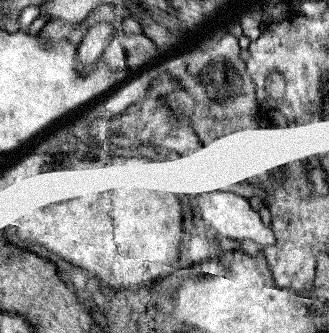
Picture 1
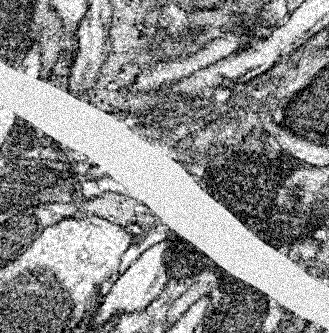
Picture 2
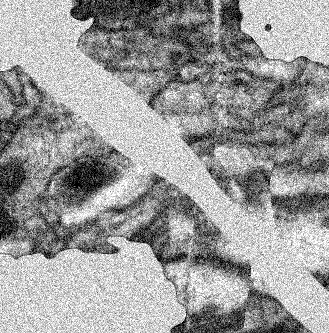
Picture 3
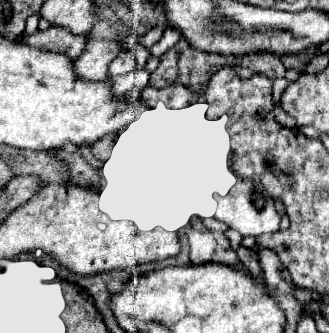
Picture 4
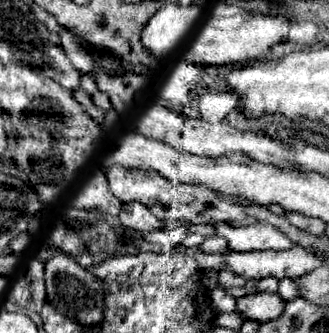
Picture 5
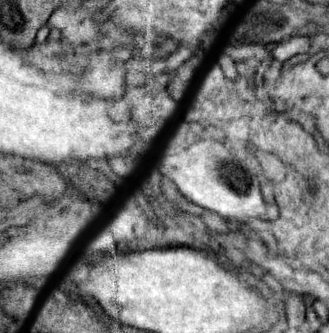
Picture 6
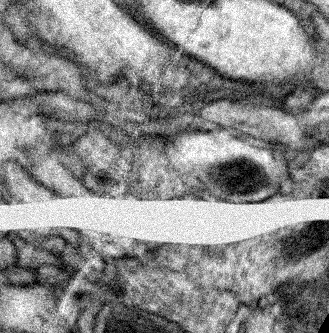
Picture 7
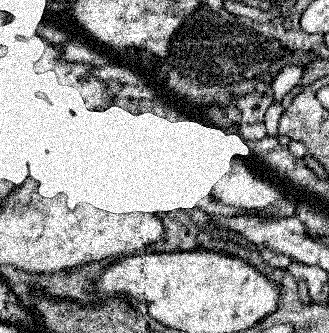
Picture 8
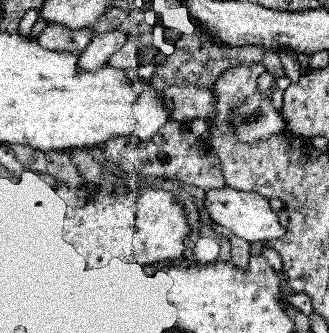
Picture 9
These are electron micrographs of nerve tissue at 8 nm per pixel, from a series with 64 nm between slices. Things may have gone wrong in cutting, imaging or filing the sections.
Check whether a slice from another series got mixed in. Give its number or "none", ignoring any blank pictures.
2

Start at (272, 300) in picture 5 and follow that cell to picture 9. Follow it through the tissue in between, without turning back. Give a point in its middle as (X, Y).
(79, 7)

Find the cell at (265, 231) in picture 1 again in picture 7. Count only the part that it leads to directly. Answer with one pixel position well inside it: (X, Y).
(231, 169)

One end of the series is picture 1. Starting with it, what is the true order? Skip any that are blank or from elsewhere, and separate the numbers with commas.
1, 9, 4, 6, 8, 7, 3, 5

